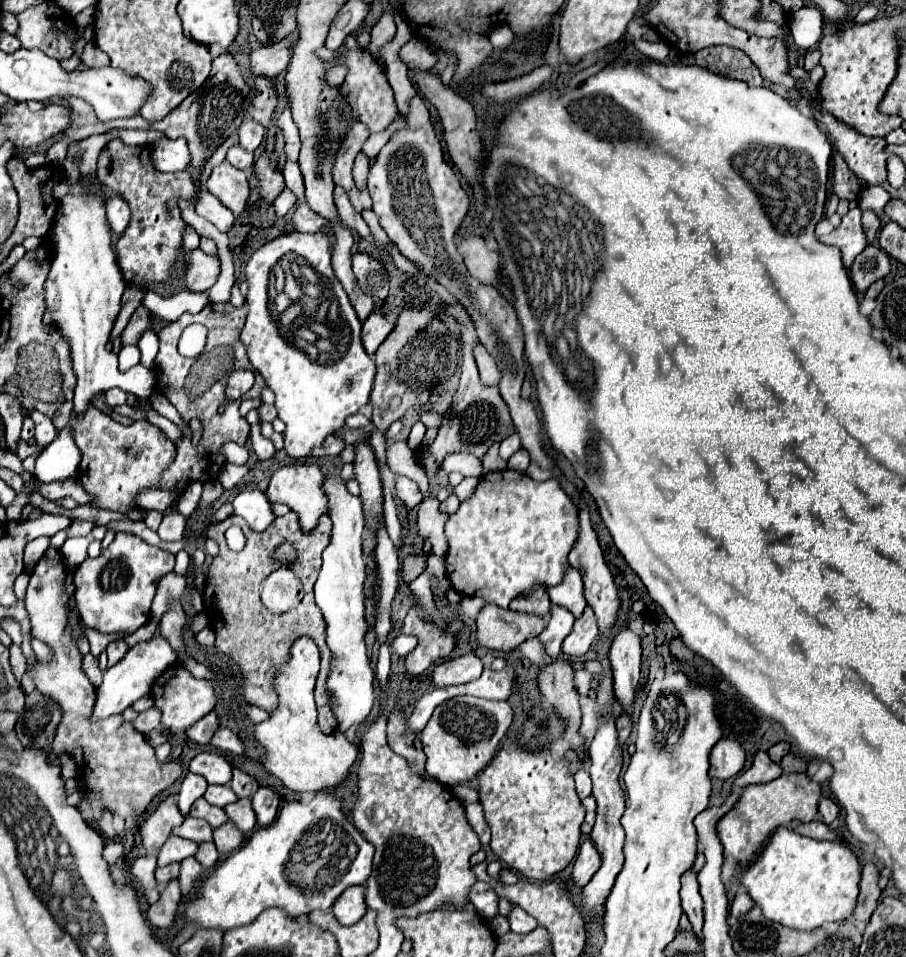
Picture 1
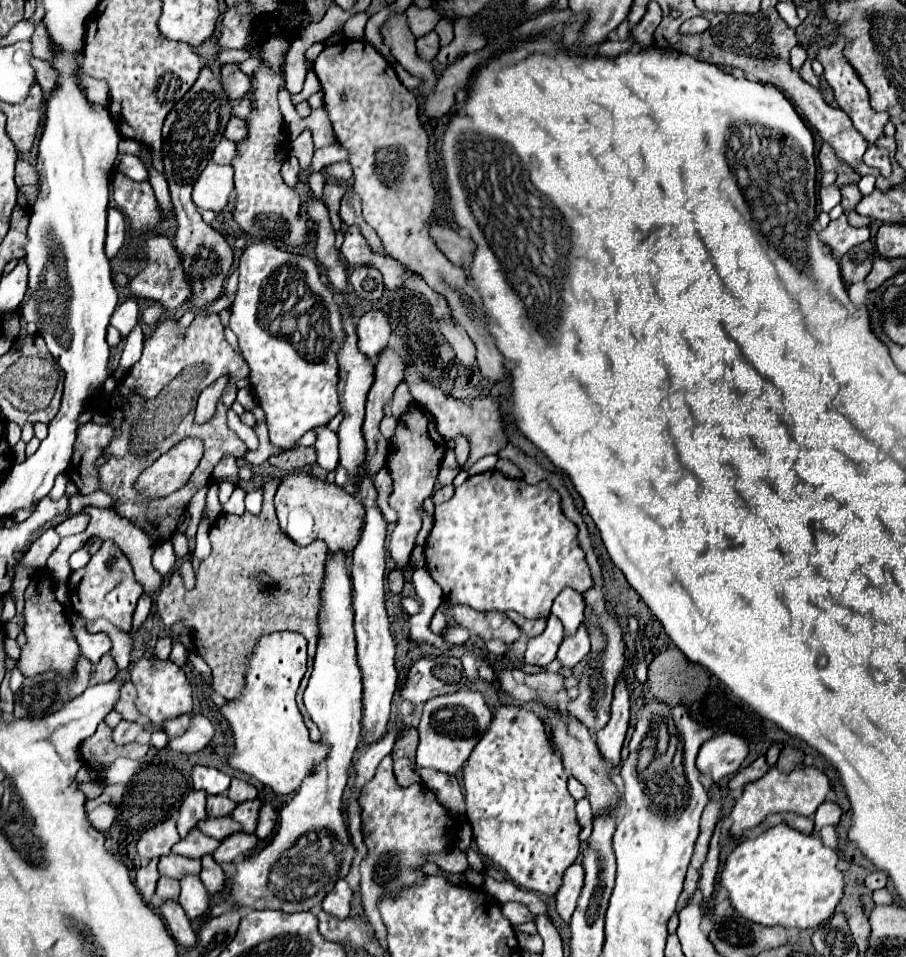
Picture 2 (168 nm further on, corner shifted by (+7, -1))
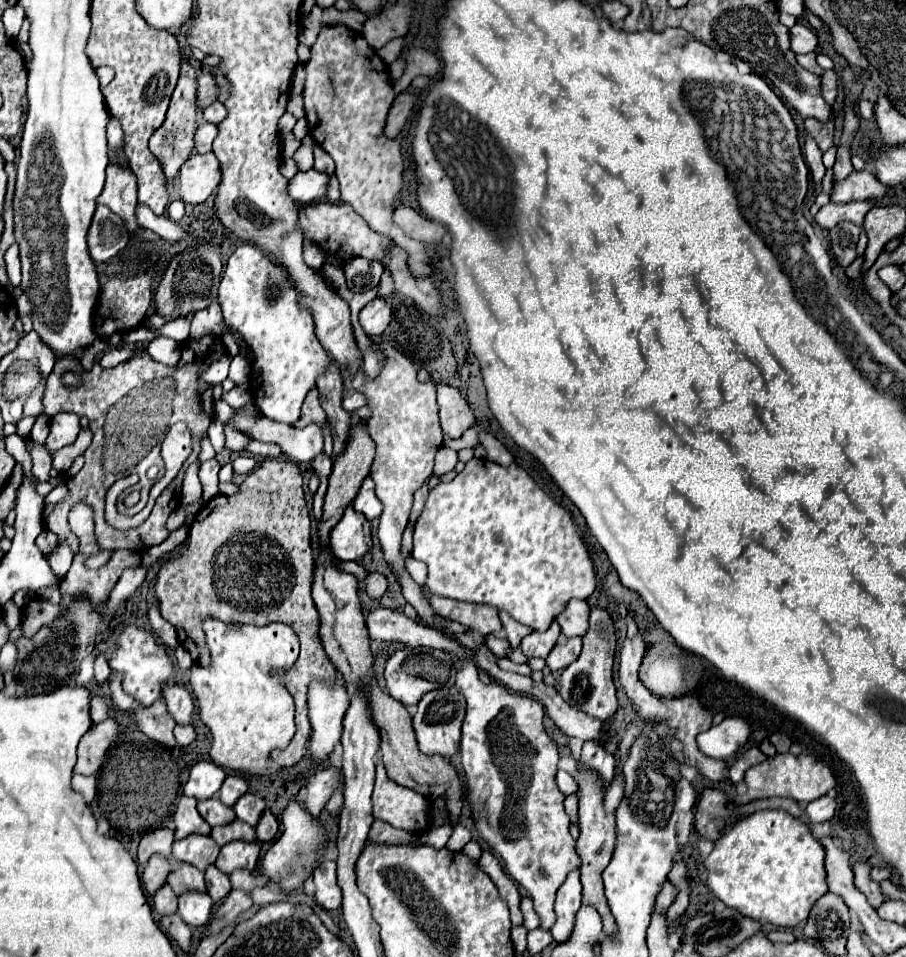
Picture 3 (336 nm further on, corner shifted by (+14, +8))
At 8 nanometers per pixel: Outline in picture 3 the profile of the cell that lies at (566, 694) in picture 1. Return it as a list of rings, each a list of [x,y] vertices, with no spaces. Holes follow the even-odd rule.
[[[577,763],[575,779],[579,783],[579,827],[581,835],[577,839],[577,853],[581,857],[581,883],[583,883],[583,901],[587,905],[593,905],[599,915],[603,917],[603,933],[615,933],[615,919],[609,911],[605,889],[603,889],[603,877],[601,873],[611,861],[613,849],[615,849],[615,813],[605,813],[605,785],[601,777],[591,771],[589,767],[583,769],[583,765]]]

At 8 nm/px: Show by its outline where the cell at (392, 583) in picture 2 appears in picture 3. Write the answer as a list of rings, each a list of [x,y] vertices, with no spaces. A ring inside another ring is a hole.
[[[371,573],[367,577],[367,581],[365,581],[365,589],[367,589],[367,593],[371,597],[381,599],[383,593],[387,591],[387,579],[385,579],[385,575],[383,573]]]

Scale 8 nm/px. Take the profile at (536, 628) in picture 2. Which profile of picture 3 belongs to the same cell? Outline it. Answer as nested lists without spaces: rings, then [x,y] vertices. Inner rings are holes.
[[[499,611],[499,617],[501,617],[501,623],[503,623],[503,629],[507,631],[507,639],[509,639],[511,647],[519,647],[521,639],[533,631],[531,627],[515,621],[507,611]]]

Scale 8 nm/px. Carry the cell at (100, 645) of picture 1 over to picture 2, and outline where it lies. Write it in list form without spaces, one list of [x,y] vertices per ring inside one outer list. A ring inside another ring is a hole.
[[[142,594],[140,596],[140,602],[138,602],[138,608],[136,608],[136,614],[134,614],[134,630],[142,626],[142,622],[146,620],[148,612],[150,612],[150,604],[152,604],[152,598],[150,594]]]

